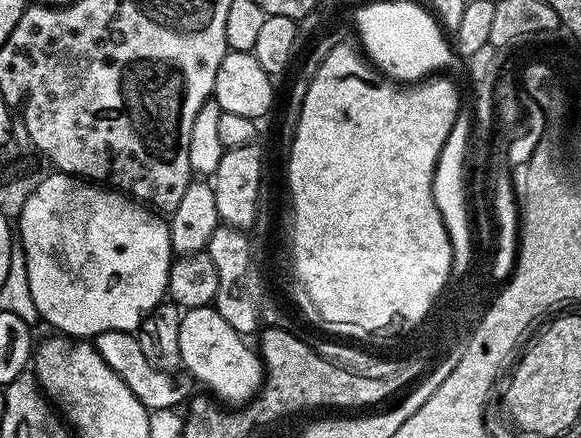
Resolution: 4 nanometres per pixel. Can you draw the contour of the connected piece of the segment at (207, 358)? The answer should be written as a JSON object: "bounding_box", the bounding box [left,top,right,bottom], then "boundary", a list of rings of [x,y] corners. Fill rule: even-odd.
{"bounding_box":[181,306,263,405],"boundary":[[[214,306],[188,307],[181,314],[182,370],[220,404],[246,405],[263,386],[263,361],[258,350],[247,343],[250,342],[237,334],[233,325],[227,324],[225,317],[221,317]]]}

